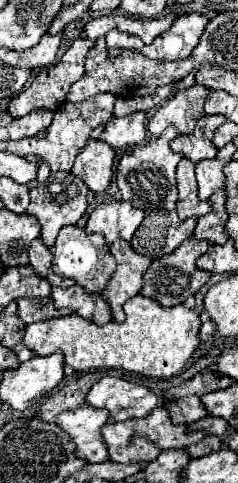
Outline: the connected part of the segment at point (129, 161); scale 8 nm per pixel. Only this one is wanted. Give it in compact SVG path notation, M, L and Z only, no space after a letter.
M167 126L167 130L155 138L149 140L143 146L133 146L131 150L127 150L117 166L117 186L123 194L123 200L131 202L133 208L141 208L141 210L173 210L175 202L177 202L177 186L175 186L175 168L179 164L179 160L183 158L179 152L173 152L169 148L169 142L177 136L177 128L175 126Z

